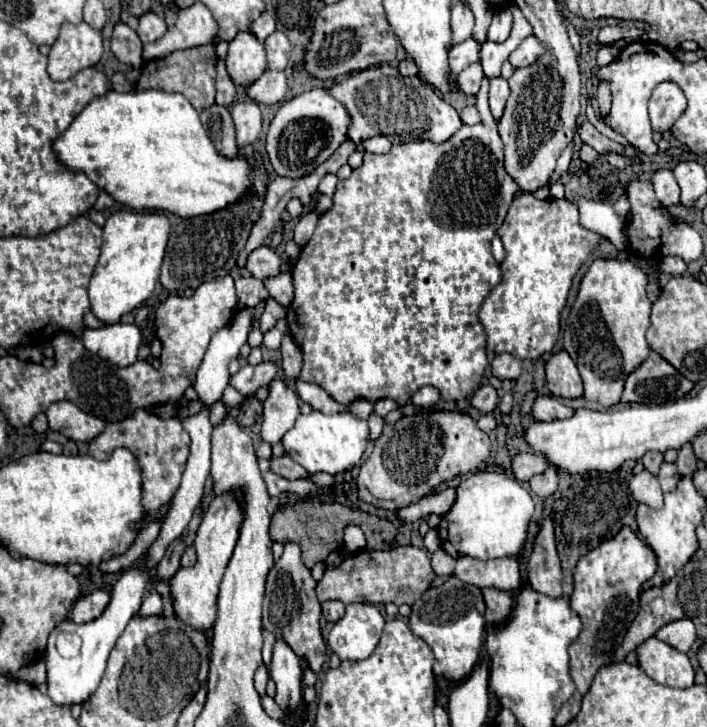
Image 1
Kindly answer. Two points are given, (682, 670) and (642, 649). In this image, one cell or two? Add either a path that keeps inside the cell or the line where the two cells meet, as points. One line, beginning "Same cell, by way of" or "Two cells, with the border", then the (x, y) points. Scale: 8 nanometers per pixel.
Same cell, by way of (658, 655)

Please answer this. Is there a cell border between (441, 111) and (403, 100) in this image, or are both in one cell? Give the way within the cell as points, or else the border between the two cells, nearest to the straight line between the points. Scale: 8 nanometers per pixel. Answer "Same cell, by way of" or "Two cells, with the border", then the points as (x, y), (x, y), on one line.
Same cell, by way of (441, 108), (405, 90)

